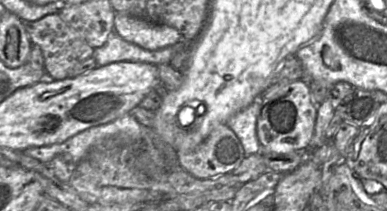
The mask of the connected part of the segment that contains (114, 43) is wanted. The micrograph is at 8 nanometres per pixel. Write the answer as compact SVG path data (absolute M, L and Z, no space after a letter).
M114 32L104 45L94 49L93 57L98 66L120 61L151 63L158 66L164 63L170 64L180 47L181 42L174 46L150 51L124 40Z

